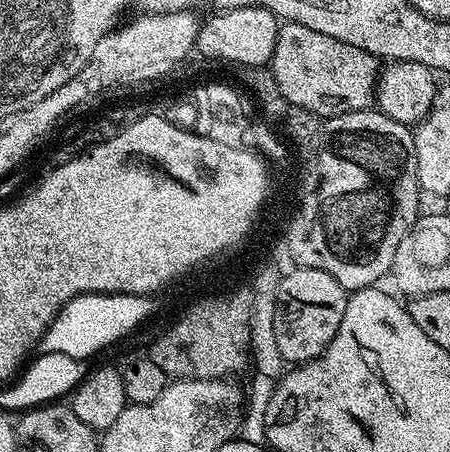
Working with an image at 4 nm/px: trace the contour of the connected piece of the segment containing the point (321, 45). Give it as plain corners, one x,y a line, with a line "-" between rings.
281,23
272,41
270,67
272,76
278,82
278,90
282,90
284,97
294,106
310,110
318,118
363,112
373,103
378,79
377,57
366,50
358,50
358,46
338,42
338,38
330,38
330,34
318,34
318,30
310,30
301,24

